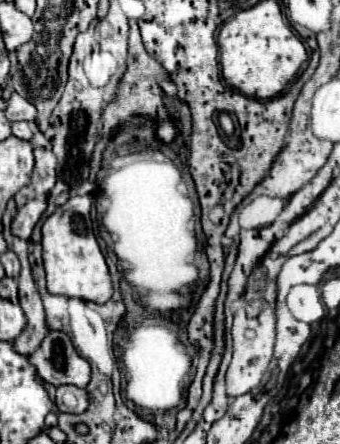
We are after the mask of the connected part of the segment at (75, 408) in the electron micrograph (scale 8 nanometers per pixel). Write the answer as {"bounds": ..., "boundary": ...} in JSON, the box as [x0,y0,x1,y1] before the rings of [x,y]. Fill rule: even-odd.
{"bounds":[55,386,89,414],"boundary":[[[59,386],[55,404],[59,412],[71,412],[71,414],[81,414],[89,406],[89,396],[83,388],[77,386]]]}

